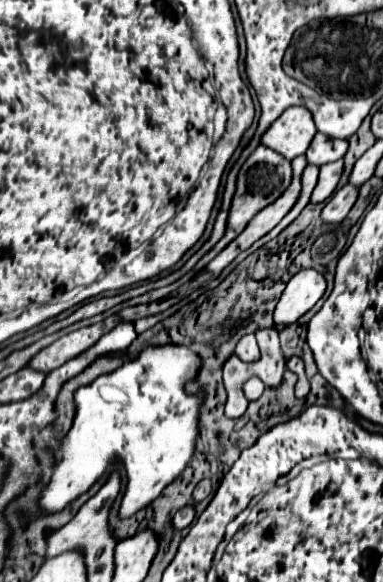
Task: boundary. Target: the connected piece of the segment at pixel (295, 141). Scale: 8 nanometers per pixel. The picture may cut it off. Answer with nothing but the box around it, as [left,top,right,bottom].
[262,107,316,161]

